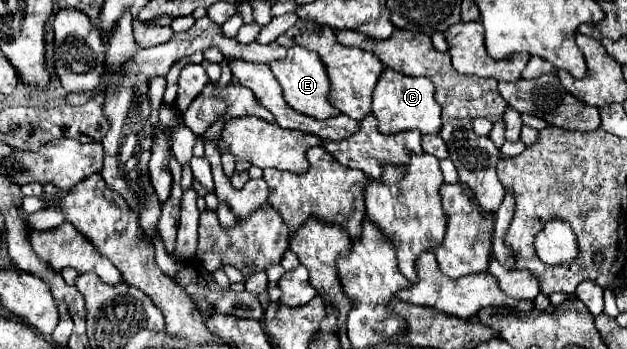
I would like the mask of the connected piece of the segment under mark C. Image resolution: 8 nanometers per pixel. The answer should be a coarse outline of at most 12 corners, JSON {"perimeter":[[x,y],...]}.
{"perimeter":[[385,69],[373,93],[381,133],[439,135],[427,77]]}

